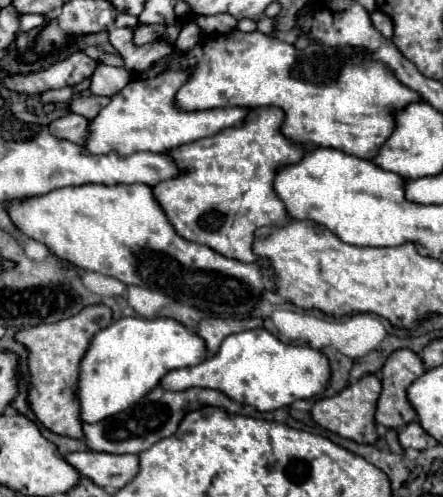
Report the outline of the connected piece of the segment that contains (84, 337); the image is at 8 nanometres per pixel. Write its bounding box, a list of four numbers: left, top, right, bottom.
[18,304,114,438]

